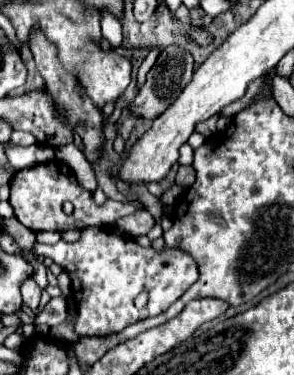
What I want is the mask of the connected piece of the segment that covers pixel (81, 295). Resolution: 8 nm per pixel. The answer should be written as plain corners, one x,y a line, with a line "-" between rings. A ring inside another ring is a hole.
85,228
81,230
81,238
77,242
35,242
31,252
35,256
51,258
69,272
73,300
79,312
75,324
79,336
107,336
121,332
129,324
157,316
181,298
199,278
197,262
183,248
143,248
133,238
115,236
107,228
-
143,290
149,292
149,302
145,310
137,310
133,300

